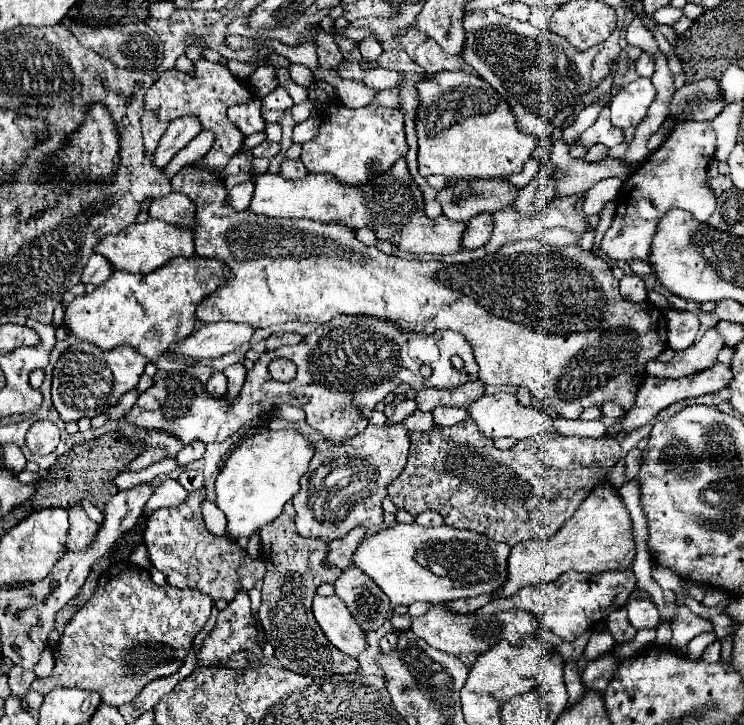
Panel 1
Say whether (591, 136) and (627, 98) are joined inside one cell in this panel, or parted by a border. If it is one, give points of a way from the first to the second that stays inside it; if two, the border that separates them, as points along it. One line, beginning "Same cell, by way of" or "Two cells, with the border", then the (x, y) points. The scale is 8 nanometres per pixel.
Two cells, with the border (609, 106), (611, 124), (614, 127), (617, 127), (617, 130), (622, 130), (624, 132)

